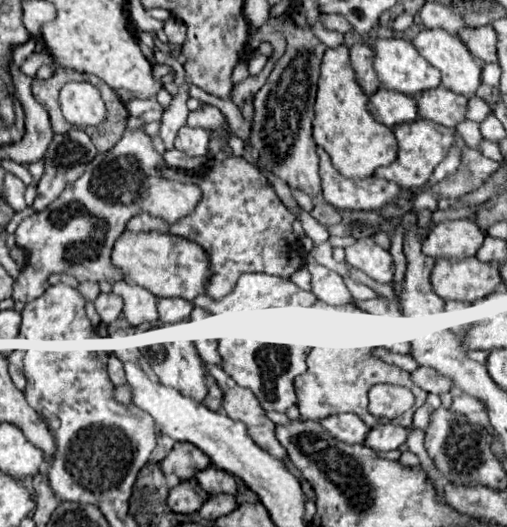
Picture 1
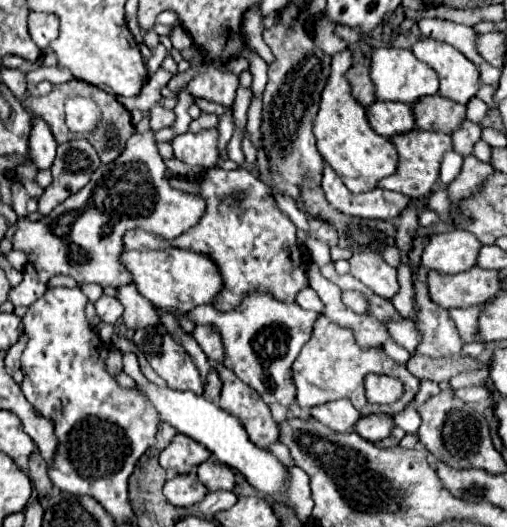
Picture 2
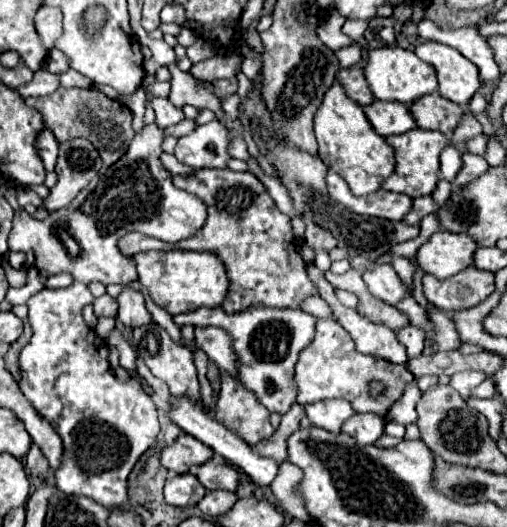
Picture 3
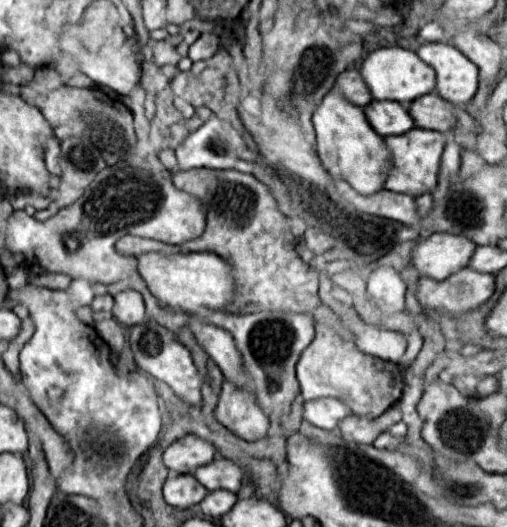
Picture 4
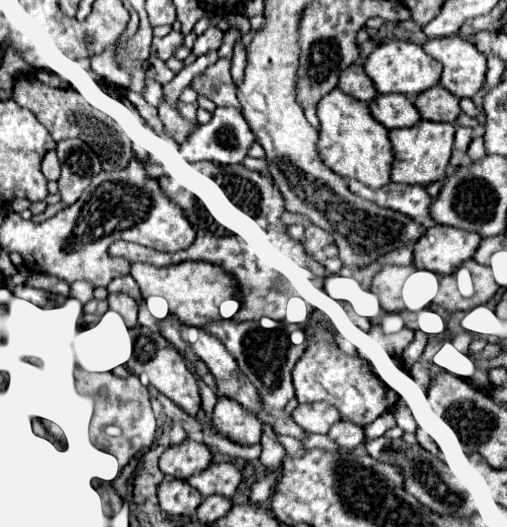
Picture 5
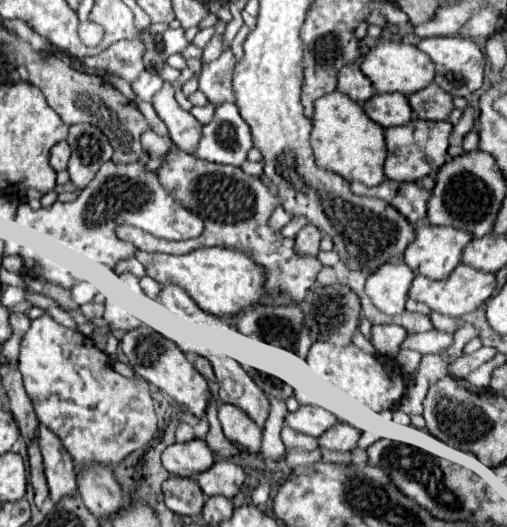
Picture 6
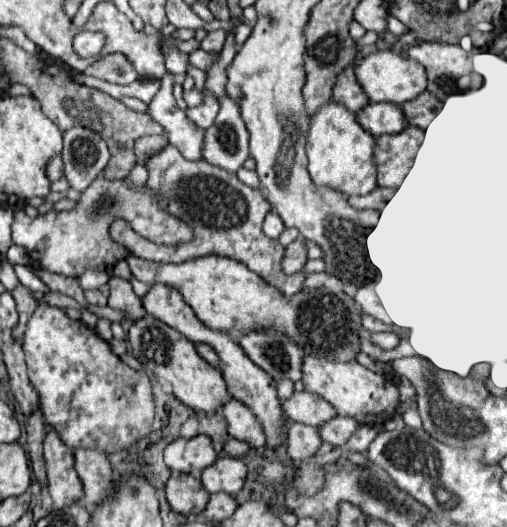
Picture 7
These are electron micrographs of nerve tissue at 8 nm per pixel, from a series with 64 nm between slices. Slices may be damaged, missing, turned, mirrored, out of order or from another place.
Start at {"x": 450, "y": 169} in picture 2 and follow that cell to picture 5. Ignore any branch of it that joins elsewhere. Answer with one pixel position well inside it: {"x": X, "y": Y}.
{"x": 463, "y": 135}

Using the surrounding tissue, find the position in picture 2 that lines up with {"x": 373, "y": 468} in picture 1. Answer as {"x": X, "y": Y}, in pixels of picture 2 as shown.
{"x": 372, "y": 459}

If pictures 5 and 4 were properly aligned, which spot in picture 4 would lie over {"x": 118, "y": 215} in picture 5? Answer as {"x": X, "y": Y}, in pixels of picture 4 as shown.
{"x": 124, "y": 210}

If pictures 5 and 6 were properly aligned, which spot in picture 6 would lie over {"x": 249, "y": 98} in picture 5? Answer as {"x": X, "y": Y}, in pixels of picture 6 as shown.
{"x": 247, "y": 99}

